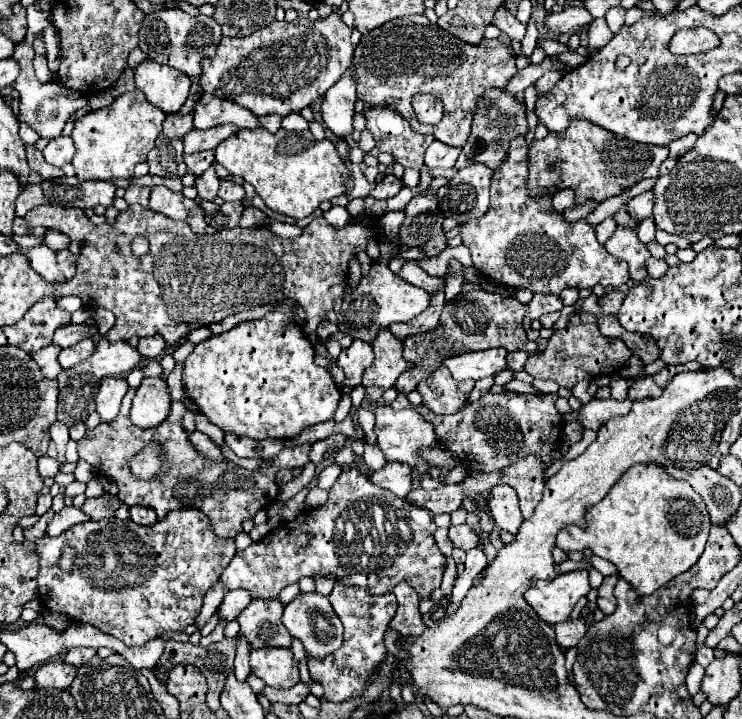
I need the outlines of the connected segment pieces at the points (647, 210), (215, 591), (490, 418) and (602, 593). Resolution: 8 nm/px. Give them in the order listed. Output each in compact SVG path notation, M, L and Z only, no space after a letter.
M648 191L648 193L642 193L642 195L636 195L634 199L628 201L626 209L628 209L628 215L640 223L648 217L652 217L652 205L654 205L654 193Z
M219 580L216 585L212 585L212 587L210 587L210 591L208 591L208 593L206 593L206 597L204 597L202 611L200 611L198 619L196 619L196 625L198 625L200 629L202 629L202 627L204 627L204 623L206 623L206 621L212 617L212 613L218 609L218 605L222 603L222 599L224 599L226 592L226 588Z
M486 393L480 401L472 403L472 405L464 405L458 413L454 415L436 415L432 413L428 407L418 405L416 411L434 425L436 435L438 435L438 443L450 451L454 451L454 455L458 457L458 461L466 467L466 469L482 469L482 471L496 471L502 469L506 465L510 465L512 461L516 461L516 457L524 457L528 453L534 453L538 457L542 457L542 461L550 463L552 457L550 453L558 449L562 441L562 425L564 419L562 415L556 411L554 403L556 403L558 395L524 395L524 393Z
M618 575L604 577L600 589L598 589L598 607L604 615L610 615L616 609L616 597L614 597L614 585L618 581Z

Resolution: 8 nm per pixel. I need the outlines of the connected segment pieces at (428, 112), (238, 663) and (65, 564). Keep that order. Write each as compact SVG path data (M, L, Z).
M422 93L414 95L412 107L414 107L416 117L418 117L420 123L436 125L442 119L442 115L444 115L442 101L438 97L434 97L434 95L422 95Z
M238 635L240 641L238 641L238 647L236 647L236 659L234 659L234 675L238 681L244 681L248 675L250 675L250 665L248 665L248 651L250 651L250 645L248 641Z
M64 547L62 557L60 558L60 568L67 573L72 570L72 565L75 559L76 550L72 547Z

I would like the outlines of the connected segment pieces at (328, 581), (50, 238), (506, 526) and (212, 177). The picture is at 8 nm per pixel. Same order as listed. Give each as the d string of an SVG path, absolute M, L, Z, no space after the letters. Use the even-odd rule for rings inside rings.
M318 575L314 577L314 581L316 585L316 591L318 591L318 593L324 596L330 595L335 583L335 580L333 578L330 577L326 578Z
M48 229L46 231L46 245L54 251L60 251L60 249L66 249L70 243L70 239L64 235L64 233L58 233L58 231L52 231Z
M496 485L492 487L492 493L488 497L488 507L494 517L494 521L500 525L500 529L516 533L522 525L522 513L518 509L516 491L512 491L508 485Z
M212 167L208 171L204 171L200 177L196 177L196 189L198 189L200 199L212 201L218 195L218 177Z

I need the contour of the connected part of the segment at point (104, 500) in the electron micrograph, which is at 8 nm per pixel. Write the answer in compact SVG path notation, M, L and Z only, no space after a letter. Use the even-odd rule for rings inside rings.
M102 495L98 499L86 499L86 503L82 505L82 511L90 517L90 519L106 519L106 517L114 517L116 509L120 507L120 499L116 495Z

